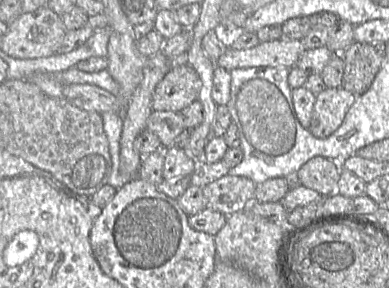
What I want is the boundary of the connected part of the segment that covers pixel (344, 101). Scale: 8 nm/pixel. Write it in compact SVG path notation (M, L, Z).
M326 87L316 95L309 131L318 138L331 135L340 127L355 99L342 87Z

